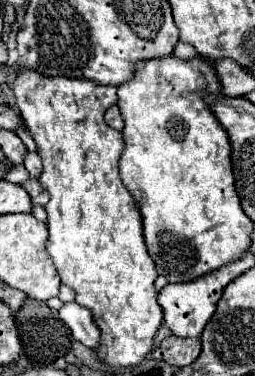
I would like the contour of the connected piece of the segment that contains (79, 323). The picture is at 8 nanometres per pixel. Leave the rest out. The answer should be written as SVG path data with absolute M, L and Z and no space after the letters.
M66 302L58 310L58 314L60 320L72 330L74 340L80 340L88 348L98 346L98 326L94 326L94 320L90 318L90 310L78 306L76 302Z

